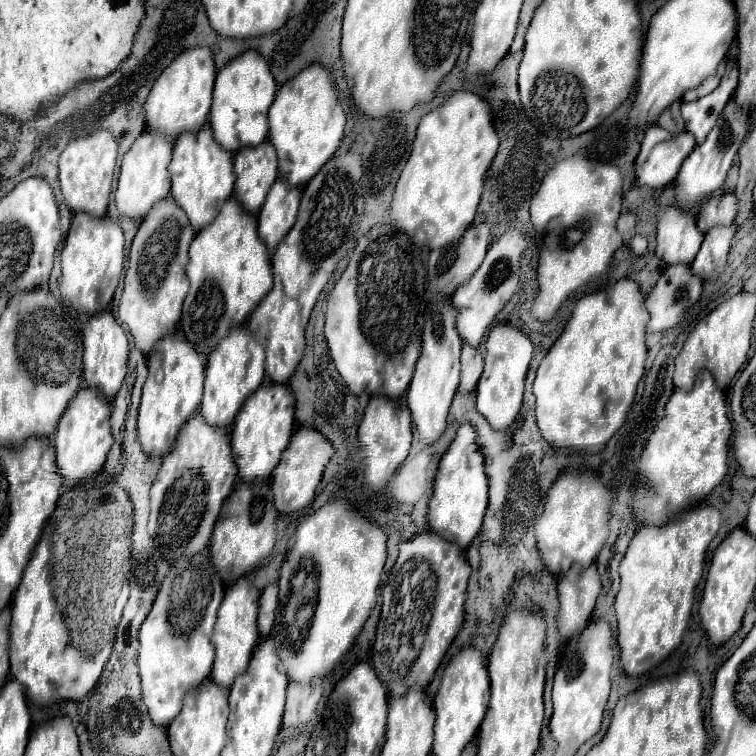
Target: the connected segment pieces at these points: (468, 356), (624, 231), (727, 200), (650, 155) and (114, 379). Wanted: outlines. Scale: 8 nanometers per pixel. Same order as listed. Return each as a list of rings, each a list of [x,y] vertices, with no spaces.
[[[463,344],[461,352],[461,384],[459,392],[473,392],[483,372],[483,352],[469,344]]]
[[[631,212],[621,214],[621,218],[619,218],[619,222],[617,222],[617,230],[621,232],[621,236],[623,236],[625,242],[635,236],[635,224],[637,224],[637,218],[635,218]]]
[[[733,194],[713,196],[703,204],[697,216],[697,226],[701,232],[707,232],[713,226],[733,224],[733,218],[735,218],[735,196]]]
[[[649,130],[651,140],[643,140],[643,152],[635,160],[637,184],[645,188],[665,188],[671,184],[683,164],[685,156],[695,148],[695,138],[689,132],[667,134],[659,130],[659,136]]]
[[[105,310],[101,314],[95,314],[89,318],[85,330],[83,330],[83,380],[89,388],[101,392],[109,402],[113,402],[113,396],[117,396],[125,374],[127,374],[127,354],[129,354],[129,342],[127,334],[115,320],[115,316]]]

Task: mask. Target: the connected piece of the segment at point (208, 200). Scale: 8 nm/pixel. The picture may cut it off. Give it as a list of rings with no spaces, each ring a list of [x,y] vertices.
[[[205,124],[195,134],[185,132],[177,138],[175,148],[173,148],[173,160],[169,164],[169,172],[173,174],[171,196],[185,210],[195,230],[201,230],[205,228],[205,224],[213,222],[213,216],[217,216],[217,208],[233,192],[233,154],[223,150],[213,140],[213,132],[209,124]]]

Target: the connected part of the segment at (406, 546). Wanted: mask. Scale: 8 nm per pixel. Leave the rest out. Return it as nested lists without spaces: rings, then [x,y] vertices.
[[[431,530],[421,532],[399,546],[399,558],[389,574],[387,586],[383,588],[383,608],[377,624],[377,638],[371,648],[371,664],[391,696],[403,696],[413,688],[423,690],[433,680],[445,652],[463,624],[463,604],[469,576],[471,566],[463,550],[443,538],[437,538]]]

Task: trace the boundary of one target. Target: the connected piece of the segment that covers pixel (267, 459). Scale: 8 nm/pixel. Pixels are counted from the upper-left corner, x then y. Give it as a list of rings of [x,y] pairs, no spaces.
[[[263,384],[243,404],[233,424],[231,436],[231,448],[241,480],[265,480],[271,476],[273,468],[279,464],[281,454],[289,446],[289,440],[293,436],[293,408],[295,400],[289,386],[285,384]]]

